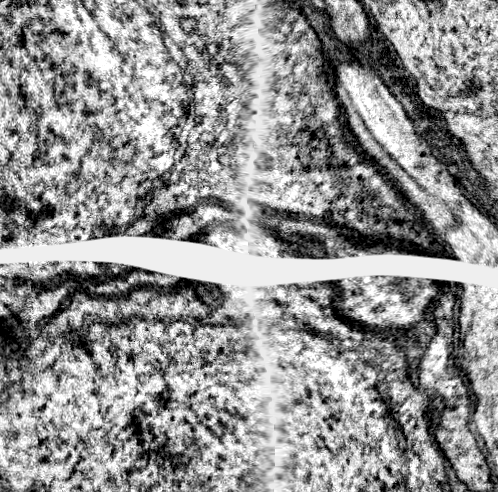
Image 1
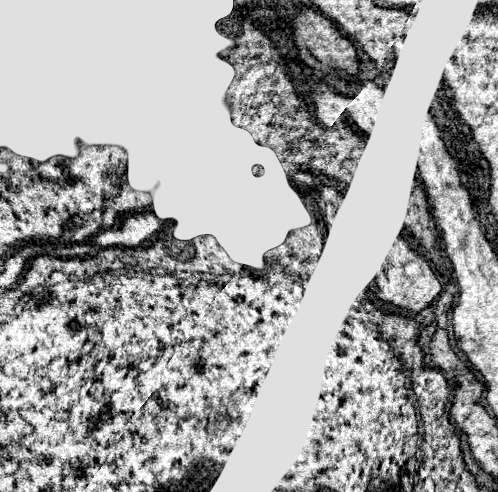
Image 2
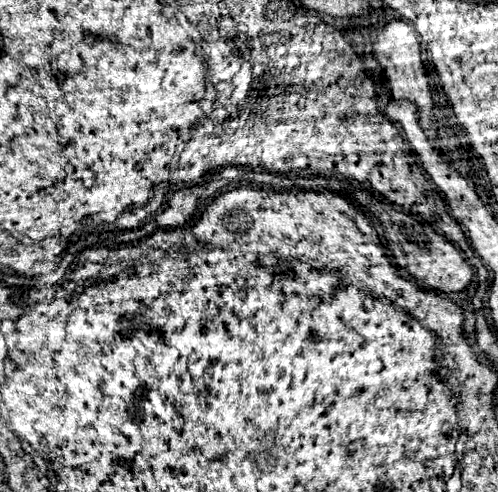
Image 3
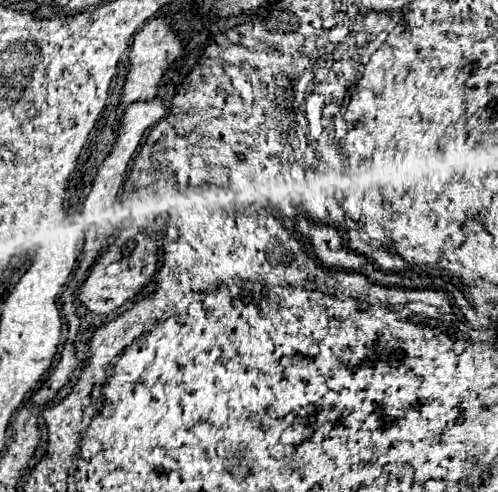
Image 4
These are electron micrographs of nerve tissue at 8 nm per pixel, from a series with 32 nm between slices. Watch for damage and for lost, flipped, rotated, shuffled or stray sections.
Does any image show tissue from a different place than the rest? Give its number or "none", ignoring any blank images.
none

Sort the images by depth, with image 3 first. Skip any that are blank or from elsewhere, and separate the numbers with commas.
3, 4, 2, 1

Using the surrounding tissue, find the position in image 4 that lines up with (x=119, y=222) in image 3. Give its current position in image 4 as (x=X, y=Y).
(x=403, y=262)

